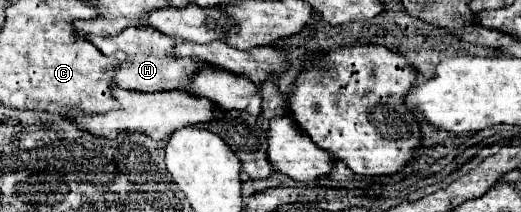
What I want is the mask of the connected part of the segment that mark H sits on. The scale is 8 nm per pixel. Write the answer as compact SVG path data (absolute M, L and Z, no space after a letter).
M128 27L116 37L98 37L98 35L86 35L88 41L92 41L104 55L112 55L116 51L126 53L126 61L114 69L114 83L122 89L134 89L134 91L170 91L178 89L178 83L190 75L190 71L196 71L202 67L202 63L194 63L194 59L174 59L170 55L176 39L170 35L162 35L160 31L154 31L152 27Z

